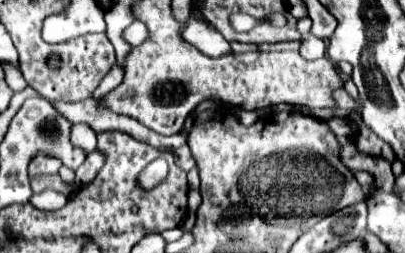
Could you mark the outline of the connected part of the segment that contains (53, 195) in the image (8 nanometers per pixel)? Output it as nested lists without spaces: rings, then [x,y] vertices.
[[[45,189],[31,195],[31,203],[37,209],[61,209],[67,203],[67,197],[55,189]]]

